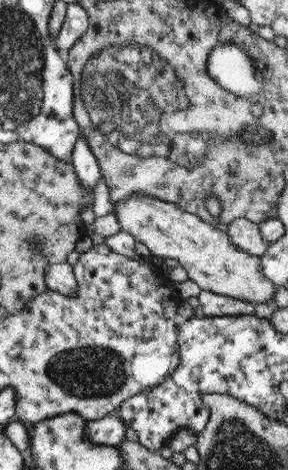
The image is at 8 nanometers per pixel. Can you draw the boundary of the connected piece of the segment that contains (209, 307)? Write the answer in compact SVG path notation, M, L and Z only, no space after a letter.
M201 290L197 297L200 301L199 308L206 317L252 316L255 314L255 304L246 301L239 301L204 290Z

